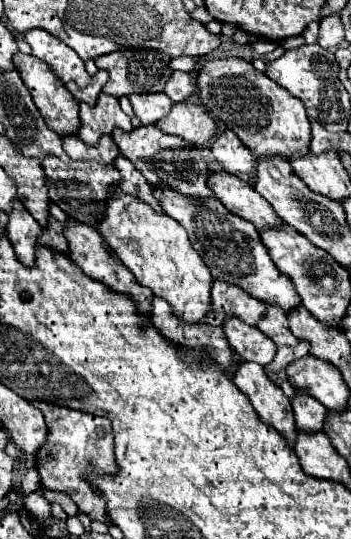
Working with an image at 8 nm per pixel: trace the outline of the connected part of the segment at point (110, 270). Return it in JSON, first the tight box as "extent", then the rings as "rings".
{"extent":[64,220,150,314],"rings":[[[68,220],[64,224],[64,236],[68,240],[68,252],[70,258],[84,270],[86,276],[104,282],[108,288],[112,288],[114,292],[126,294],[128,298],[132,298],[138,304],[138,310],[142,314],[150,314],[150,290],[146,290],[144,286],[138,286],[138,282],[134,282],[134,276],[130,274],[130,270],[126,270],[126,266],[122,266],[122,262],[118,262],[118,256],[110,250],[110,246],[106,246],[106,240],[98,234],[96,228],[86,226],[82,222],[74,222]]]}

